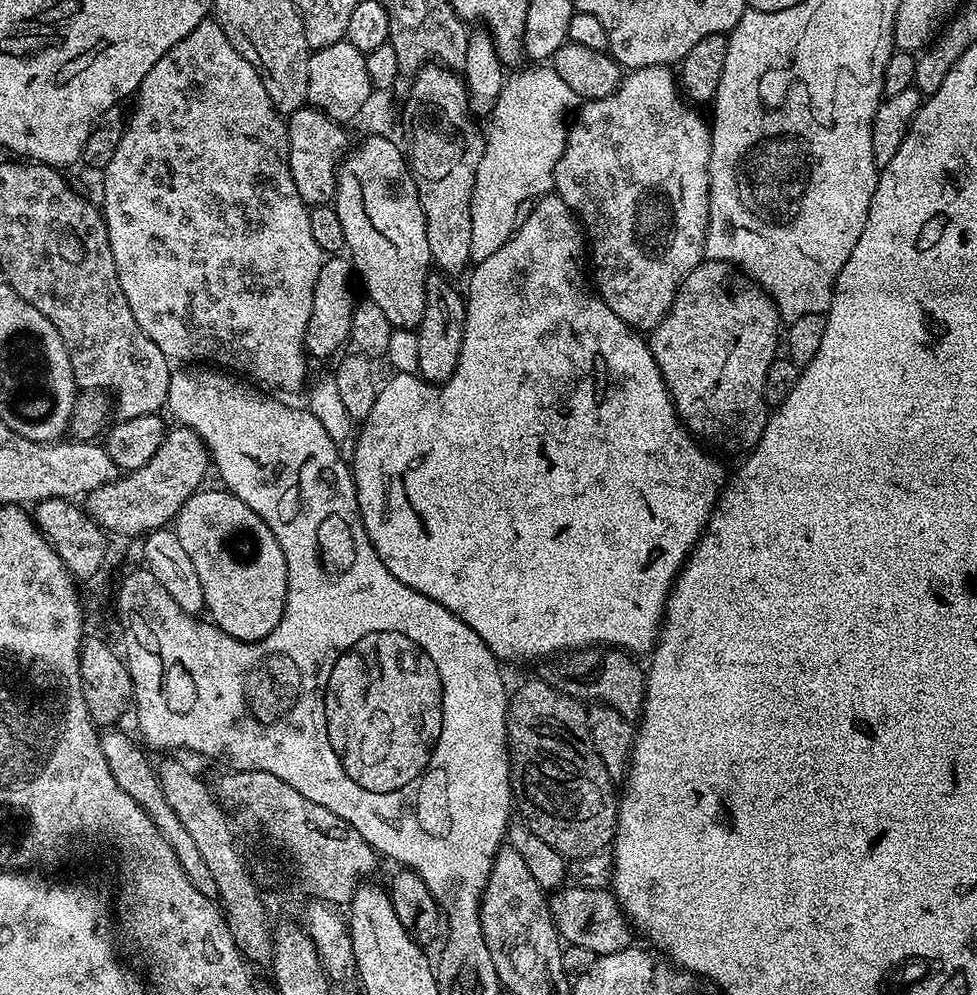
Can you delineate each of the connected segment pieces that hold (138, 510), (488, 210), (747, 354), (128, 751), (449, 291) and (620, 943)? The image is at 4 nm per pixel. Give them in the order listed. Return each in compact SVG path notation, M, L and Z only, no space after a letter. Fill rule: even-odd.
M195 427L192 428L176 428L165 431L162 446L158 446L158 450L154 454L154 458L150 458L150 462L146 462L146 466L135 468L133 472L121 475L116 481L109 484L98 486L93 492L86 496L86 511L105 533L113 534L117 532L121 538L129 538L133 536L143 536L153 532L155 528L162 528L171 525L176 519L176 515L180 513L180 507L194 495L201 491L204 475L208 472L208 459L210 453L206 445L202 442L199 431Z
M524 66L505 79L502 86L502 94L498 94L498 102L492 107L490 113L490 121L492 125L486 128L486 139L484 141L484 153L482 154L482 162L478 162L478 174L474 178L474 190L472 191L472 201L470 202L470 254L473 261L479 262L490 258L490 254L494 254L494 250L498 250L516 231L515 215L517 207L526 199L537 199L541 196L549 195L553 191L556 182L556 167L558 166L558 158L562 158L562 150L566 146L566 138L568 137L568 126L570 123L570 113L577 107L578 97L570 90L570 86L566 86L566 82L562 82L562 78L558 78L558 74L550 66Z
M705 259L680 283L680 291L676 293L670 310L662 317L659 324L651 329L647 341L648 348L654 354L654 362L658 362L658 370L666 382L672 401L676 404L676 413L679 414L680 421L696 437L697 441L703 442L705 445L713 444L716 448L725 448L728 452L741 452L741 454L747 453L759 442L766 430L770 415L770 405L764 397L764 387L766 386L766 374L770 370L773 360L778 356L776 347L779 344L781 347L782 344L782 317L771 296L752 277L740 271L736 265L727 264L725 260Z
M120 728L105 729L100 735L100 746L107 765L110 766L110 772L114 776L118 786L125 790L130 798L135 800L136 804L146 810L146 814L154 822L155 828L163 841L175 852L179 865L186 871L186 876L191 885L203 897L217 901L219 899L218 886L215 885L215 879L211 875L210 869L207 868L206 862L203 861L202 854L199 853L198 846L195 845L194 838L186 831L186 826L179 821L177 814L171 809L170 804L162 793L160 780L156 776L155 767L149 762L144 754L145 749L133 738L133 740Z
M443 274L429 275L426 282L426 310L422 322L415 329L418 340L417 373L421 380L427 380L429 384L441 385L456 373L462 350L466 296L452 284L455 283Z
M564 886L551 893L550 903L553 922L565 945L586 946L586 950L594 950L597 956L605 956L633 943L634 929L608 888Z

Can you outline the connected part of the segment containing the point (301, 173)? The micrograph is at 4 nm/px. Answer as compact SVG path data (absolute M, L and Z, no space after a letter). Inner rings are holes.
M311 106L296 109L287 117L286 123L290 178L294 178L298 194L309 206L331 205L336 194L336 170L349 147L348 136L344 133L345 125L339 120L332 120Z

